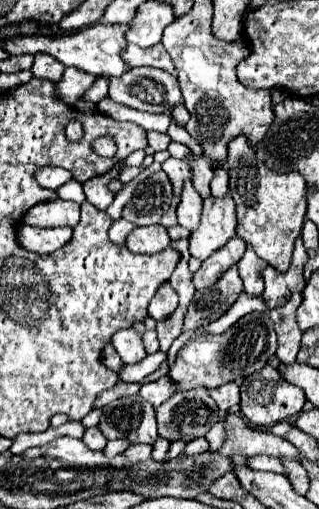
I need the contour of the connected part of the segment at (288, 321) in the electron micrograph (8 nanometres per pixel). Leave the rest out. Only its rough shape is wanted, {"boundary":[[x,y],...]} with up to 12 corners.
{"boundary":[[303,295],[271,309],[277,333],[277,359],[295,363],[301,331],[297,307]]}

